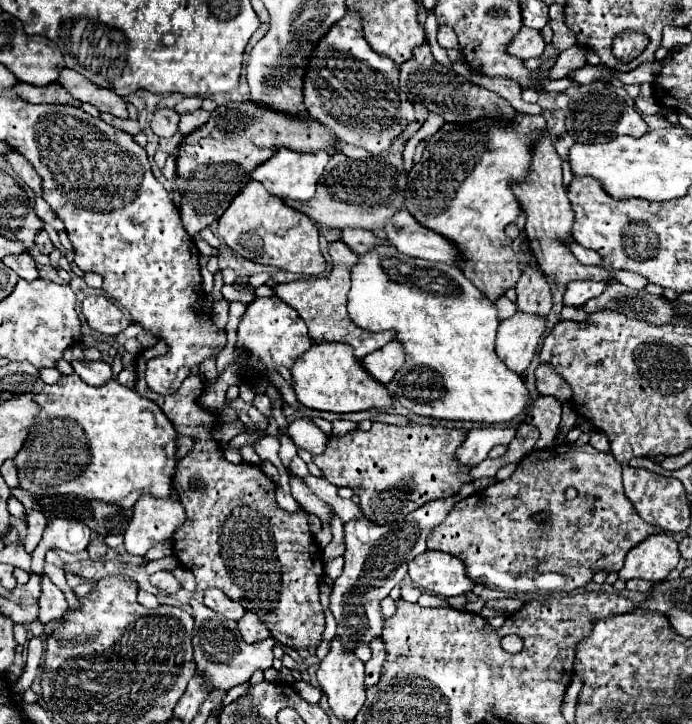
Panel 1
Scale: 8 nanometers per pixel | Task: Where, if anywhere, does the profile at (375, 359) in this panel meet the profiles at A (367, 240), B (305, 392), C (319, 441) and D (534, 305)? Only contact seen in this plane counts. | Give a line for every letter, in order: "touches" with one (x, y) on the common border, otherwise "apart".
A: apart
B: touches (370, 374)
C: apart
D: apart

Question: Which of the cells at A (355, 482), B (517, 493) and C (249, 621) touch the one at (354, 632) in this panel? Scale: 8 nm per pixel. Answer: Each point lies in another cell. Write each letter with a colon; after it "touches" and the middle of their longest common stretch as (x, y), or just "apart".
A: touches (380, 524)
B: touches (445, 517)
C: apart

